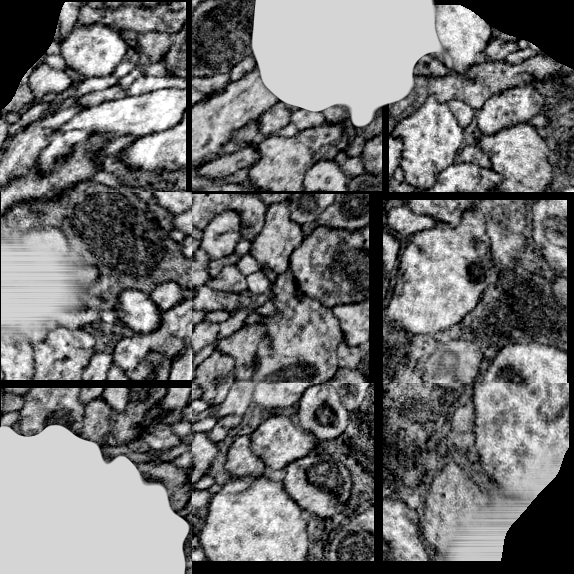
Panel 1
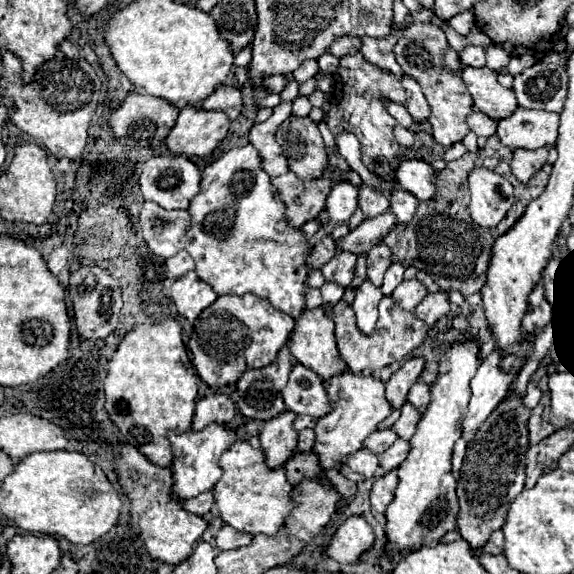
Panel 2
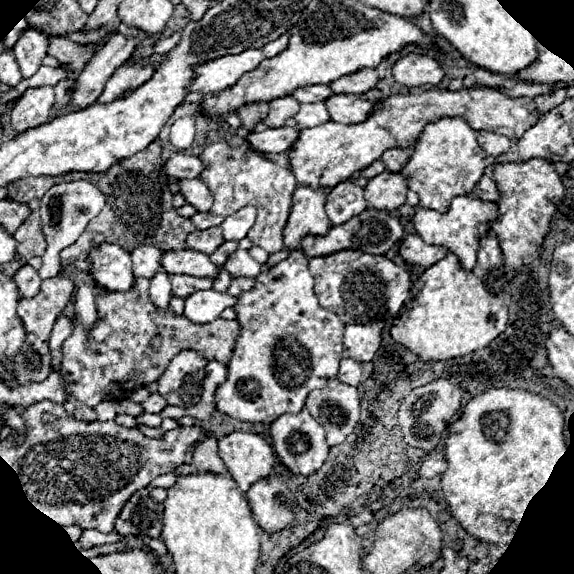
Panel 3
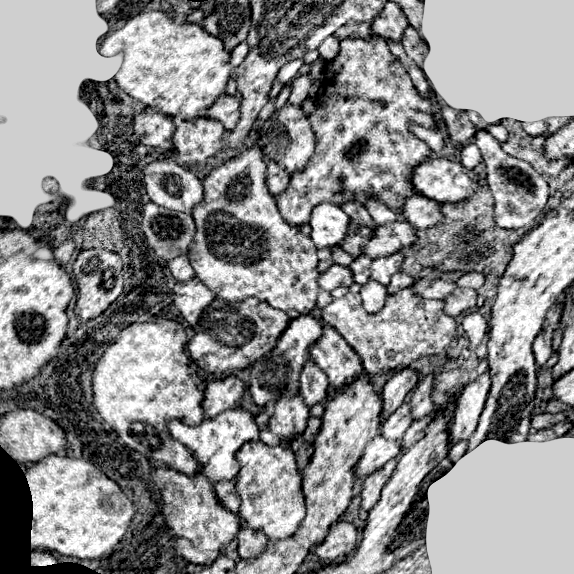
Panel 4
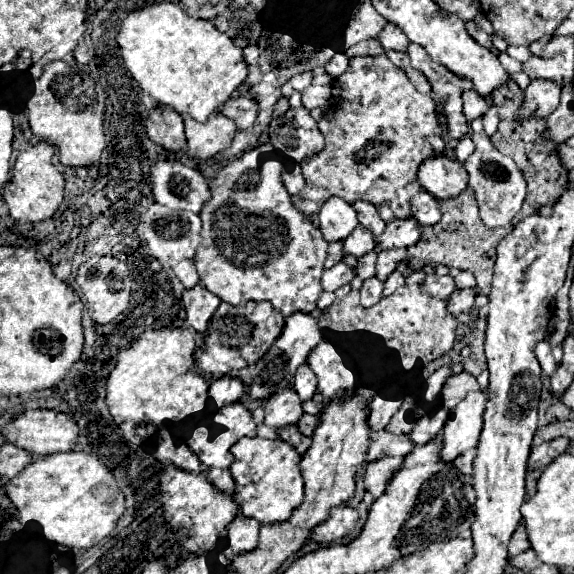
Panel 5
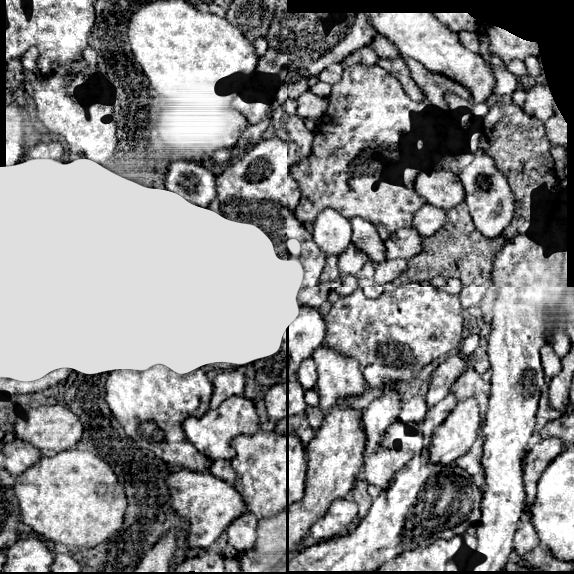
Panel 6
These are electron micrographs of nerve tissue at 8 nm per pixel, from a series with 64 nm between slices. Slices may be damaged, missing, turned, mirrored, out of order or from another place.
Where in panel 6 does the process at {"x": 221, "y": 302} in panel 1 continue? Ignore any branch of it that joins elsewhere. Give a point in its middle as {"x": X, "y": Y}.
{"x": 405, "y": 245}

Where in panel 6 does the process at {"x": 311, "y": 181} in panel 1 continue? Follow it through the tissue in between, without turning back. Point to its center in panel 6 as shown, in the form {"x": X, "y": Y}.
{"x": 308, "y": 372}

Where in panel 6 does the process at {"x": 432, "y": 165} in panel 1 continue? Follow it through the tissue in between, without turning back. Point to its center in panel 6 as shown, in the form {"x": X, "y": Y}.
{"x": 268, "y": 466}

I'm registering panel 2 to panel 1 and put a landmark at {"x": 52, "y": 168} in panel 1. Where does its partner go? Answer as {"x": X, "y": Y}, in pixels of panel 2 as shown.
{"x": 520, "y": 275}

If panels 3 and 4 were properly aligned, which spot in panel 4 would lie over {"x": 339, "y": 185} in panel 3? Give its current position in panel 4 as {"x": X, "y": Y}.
{"x": 328, "y": 395}

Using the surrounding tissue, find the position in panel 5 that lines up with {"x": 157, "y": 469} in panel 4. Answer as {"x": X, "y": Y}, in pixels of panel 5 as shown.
{"x": 149, "y": 463}

